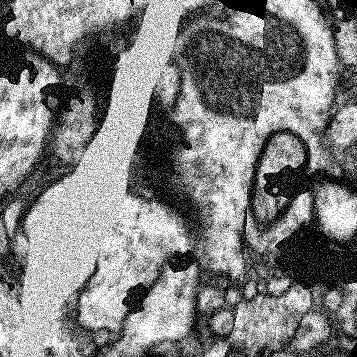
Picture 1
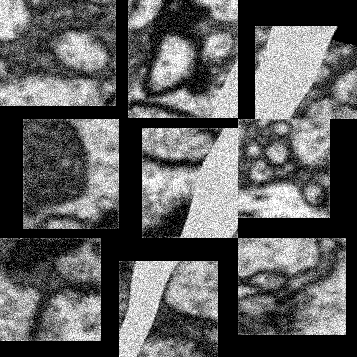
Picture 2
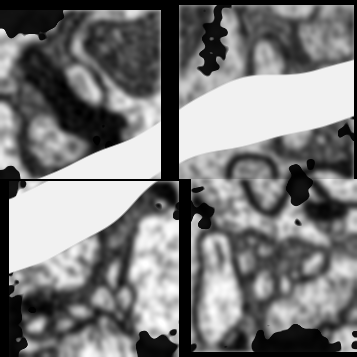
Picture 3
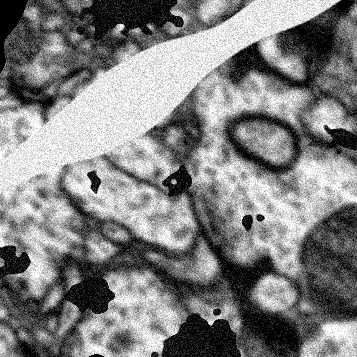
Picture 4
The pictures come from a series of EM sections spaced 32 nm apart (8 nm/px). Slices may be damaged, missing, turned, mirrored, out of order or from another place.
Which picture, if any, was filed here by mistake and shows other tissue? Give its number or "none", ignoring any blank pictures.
none

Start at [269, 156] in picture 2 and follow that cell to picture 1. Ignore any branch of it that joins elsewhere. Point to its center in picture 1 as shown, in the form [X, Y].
[223, 324]

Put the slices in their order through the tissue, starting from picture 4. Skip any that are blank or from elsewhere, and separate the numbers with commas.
4, 3, 1, 2

